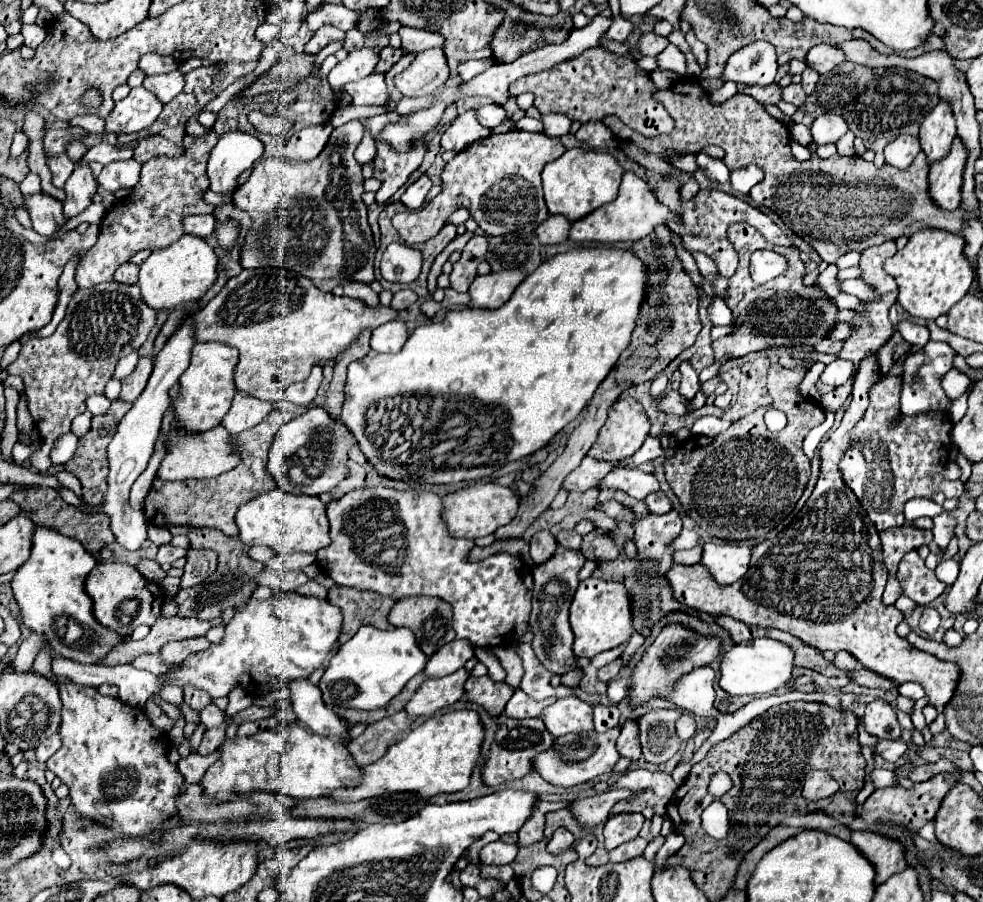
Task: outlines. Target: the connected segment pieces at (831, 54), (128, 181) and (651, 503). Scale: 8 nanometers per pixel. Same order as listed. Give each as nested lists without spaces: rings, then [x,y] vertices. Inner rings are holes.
[[[820,43],[820,45],[812,47],[806,55],[806,63],[810,67],[814,67],[818,73],[828,73],[844,61],[846,61],[844,51],[840,51],[840,47],[832,45],[832,43]]]
[[[134,159],[114,161],[102,169],[102,173],[98,175],[98,183],[110,193],[116,193],[120,189],[132,189],[140,181],[140,167],[142,165]]]
[[[662,491],[650,493],[650,495],[644,499],[644,503],[648,505],[648,511],[650,511],[650,513],[666,513],[666,511],[672,509],[670,499],[668,499]]]

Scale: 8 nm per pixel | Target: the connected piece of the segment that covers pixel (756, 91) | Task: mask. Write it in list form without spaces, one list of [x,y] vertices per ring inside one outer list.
[[[772,83],[768,87],[738,87],[738,91],[752,95],[762,105],[778,105],[782,101],[782,87],[778,83]]]

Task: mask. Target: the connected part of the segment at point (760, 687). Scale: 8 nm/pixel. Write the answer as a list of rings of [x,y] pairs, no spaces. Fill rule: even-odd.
[[[752,639],[744,643],[736,643],[722,657],[720,665],[720,687],[730,695],[772,695],[776,689],[784,689],[794,671],[794,651],[776,639]]]

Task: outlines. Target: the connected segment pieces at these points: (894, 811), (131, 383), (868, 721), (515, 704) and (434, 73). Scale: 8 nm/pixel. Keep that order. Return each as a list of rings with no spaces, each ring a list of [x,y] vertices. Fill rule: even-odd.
[[[940,773],[924,783],[916,783],[912,789],[904,789],[900,785],[896,787],[882,787],[882,789],[876,789],[864,803],[864,811],[862,811],[862,817],[866,823],[872,823],[872,821],[892,821],[892,823],[898,823],[898,825],[904,825],[908,829],[920,829],[926,821],[934,819],[938,807],[940,807],[940,801],[944,799],[944,795],[948,793],[948,789],[952,787],[952,783],[956,783],[956,779],[950,775],[950,773]]]
[[[140,357],[138,367],[134,369],[134,373],[122,379],[122,391],[120,391],[120,399],[128,401],[128,403],[136,401],[136,399],[138,399],[138,395],[144,391],[146,381],[150,379],[152,367],[154,367],[154,359],[152,359],[152,357]]]
[[[876,699],[866,705],[866,713],[862,717],[862,723],[864,723],[864,729],[870,735],[876,735],[878,739],[900,737],[900,725],[898,725],[896,713],[890,707],[890,703],[884,699]]]
[[[516,689],[512,699],[508,701],[504,713],[508,717],[514,717],[514,719],[522,719],[522,717],[540,717],[544,707],[548,707],[550,703],[554,703],[556,699],[544,699],[544,701],[536,701],[532,699],[530,695],[526,695],[522,689]]]
[[[434,47],[418,53],[412,65],[396,75],[394,83],[406,97],[424,97],[436,95],[436,91],[444,87],[448,75],[450,69],[442,47]]]

